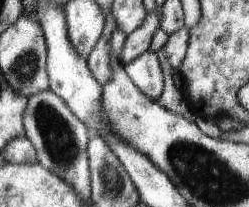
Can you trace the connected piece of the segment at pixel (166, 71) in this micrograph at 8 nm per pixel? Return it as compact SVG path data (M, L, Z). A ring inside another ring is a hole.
M161 47L156 51L159 65L163 73L163 93L159 98L158 104L163 106L166 111L174 115L181 115L189 123L195 123L197 117L191 113L186 103L182 99L182 93L177 89L173 79L173 67L165 53L165 48Z

